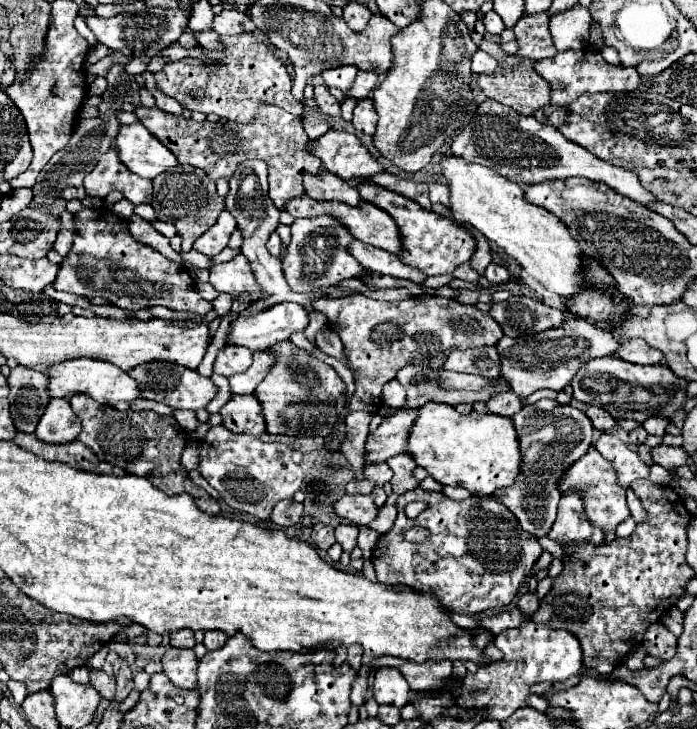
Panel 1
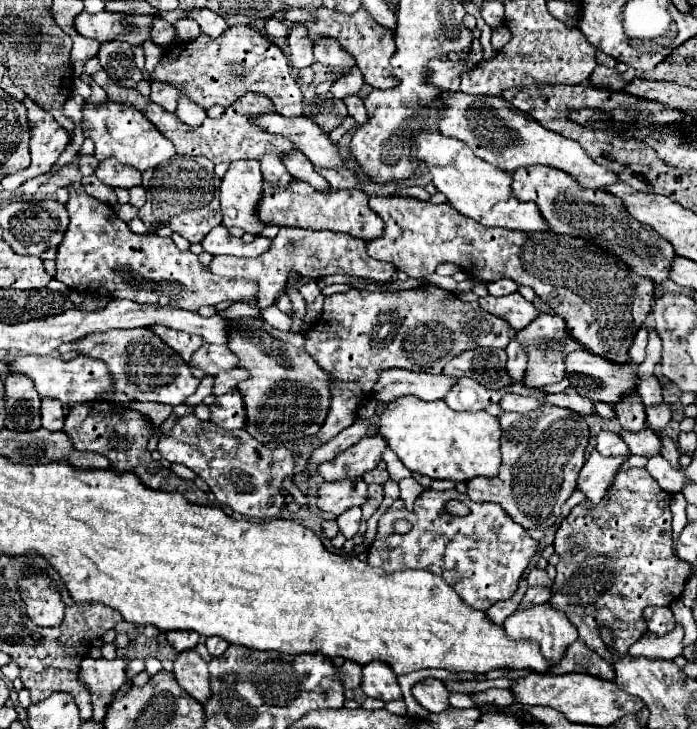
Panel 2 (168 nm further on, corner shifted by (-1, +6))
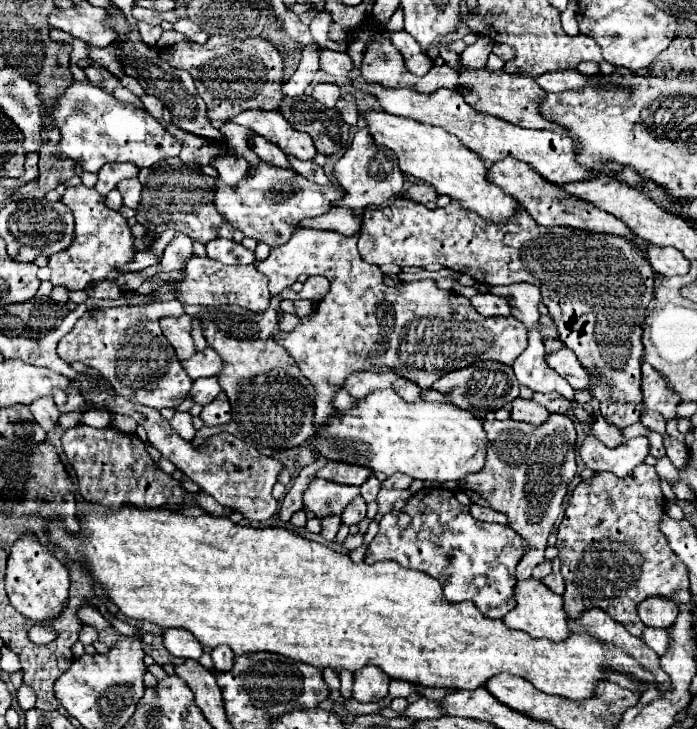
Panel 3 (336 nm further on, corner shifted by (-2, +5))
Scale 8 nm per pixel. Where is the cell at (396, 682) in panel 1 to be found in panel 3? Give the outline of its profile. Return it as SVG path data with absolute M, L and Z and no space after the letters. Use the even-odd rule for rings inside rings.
M376 666L360 668L354 674L352 698L358 702L378 702L384 696L388 696L388 684L390 684L390 678L384 676L380 668Z

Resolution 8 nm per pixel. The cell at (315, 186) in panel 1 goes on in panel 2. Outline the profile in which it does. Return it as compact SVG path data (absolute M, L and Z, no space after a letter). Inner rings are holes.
M291 151L289 155L283 157L283 163L285 163L287 171L289 171L295 179L309 183L309 185L315 187L317 191L329 191L329 189L331 189L329 181L315 171L313 163L311 163L301 151Z

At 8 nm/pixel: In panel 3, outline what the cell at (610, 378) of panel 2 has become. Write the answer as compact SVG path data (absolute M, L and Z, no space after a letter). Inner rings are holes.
M560 348L558 352L546 354L546 364L556 370L574 390L588 390L590 388L590 374L580 366L578 358L570 348Z

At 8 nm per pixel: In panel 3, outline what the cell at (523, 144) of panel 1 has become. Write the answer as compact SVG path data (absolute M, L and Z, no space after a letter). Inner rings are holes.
M362 76L348 78L348 82L354 88L358 88L358 90L362 90L366 94L372 94L380 102L382 110L388 112L388 114L406 116L406 118L412 118L412 120L422 122L422 124L444 128L446 132L454 134L468 150L476 152L486 162L498 162L498 160L502 160L506 156L512 156L516 160L526 162L544 180L548 180L552 184L558 184L558 186L562 186L566 182L586 180L586 178L594 176L594 174L588 174L588 170L582 168L576 162L572 140L568 140L568 136L560 136L560 134L548 132L548 130L526 130L526 128L520 128L520 126L510 124L506 120L494 118L490 114L476 112L470 104L466 104L466 100L456 90L438 88L432 94L420 94L420 92L414 92L410 88L402 88L402 90L384 88L384 86L376 84L376 82L362 80Z

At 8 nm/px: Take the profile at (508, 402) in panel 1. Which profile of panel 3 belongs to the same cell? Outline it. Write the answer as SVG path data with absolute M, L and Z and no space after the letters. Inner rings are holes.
M516 398L512 402L512 420L518 422L528 422L528 424L544 424L544 420L548 420L550 412L536 404L534 400L524 400L524 398Z

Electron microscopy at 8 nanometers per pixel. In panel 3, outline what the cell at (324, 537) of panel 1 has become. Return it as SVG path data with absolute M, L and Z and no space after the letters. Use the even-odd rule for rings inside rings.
M338 514L322 518L322 536L324 536L328 542L332 542L332 540L336 538L336 532L338 532L340 524L342 524L342 520L340 520Z

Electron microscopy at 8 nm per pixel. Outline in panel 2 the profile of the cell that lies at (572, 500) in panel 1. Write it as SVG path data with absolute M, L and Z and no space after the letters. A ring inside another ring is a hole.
M591 451L579 473L575 489L585 493L585 499L589 503L599 503L605 497L607 487L613 483L615 473L623 461L625 459L611 459L599 455L597 451Z

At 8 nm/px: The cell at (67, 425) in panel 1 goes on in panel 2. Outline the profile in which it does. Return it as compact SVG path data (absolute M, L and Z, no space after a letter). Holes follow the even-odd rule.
M43 399L41 401L41 425L47 431L61 431L65 423L65 409L55 399Z

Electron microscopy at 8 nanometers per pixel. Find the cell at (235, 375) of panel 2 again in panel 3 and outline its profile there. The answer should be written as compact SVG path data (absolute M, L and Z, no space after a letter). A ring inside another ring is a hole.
M212 376L212 378L200 378L192 384L190 388L190 398L196 402L196 404L208 404L210 400L214 400L220 392L220 384L218 384L218 378Z

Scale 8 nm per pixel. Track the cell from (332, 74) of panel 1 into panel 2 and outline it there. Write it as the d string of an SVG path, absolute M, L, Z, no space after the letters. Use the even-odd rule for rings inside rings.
M323 39L319 43L315 43L315 61L327 65L329 69L333 69L333 73L343 75L349 73L351 67L355 65L355 61L351 59L351 55L347 55L337 41L333 39Z

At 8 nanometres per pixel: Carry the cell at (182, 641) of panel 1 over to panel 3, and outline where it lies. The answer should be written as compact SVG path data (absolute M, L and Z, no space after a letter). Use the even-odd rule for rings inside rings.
M184 628L164 630L164 646L172 656L198 660L202 656L202 644L192 636L192 632L184 632Z

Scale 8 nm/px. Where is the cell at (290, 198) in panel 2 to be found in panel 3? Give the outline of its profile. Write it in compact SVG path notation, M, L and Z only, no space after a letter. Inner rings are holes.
M260 162L250 166L248 176L240 180L236 188L224 184L218 178L214 204L216 204L216 210L232 224L234 230L242 230L244 236L274 248L284 244L290 238L290 234L296 232L298 224L304 218L316 218L328 212L342 196L344 192L340 192L336 184L320 186L316 182L306 180L304 176L298 176L288 168L276 168L272 164Z

